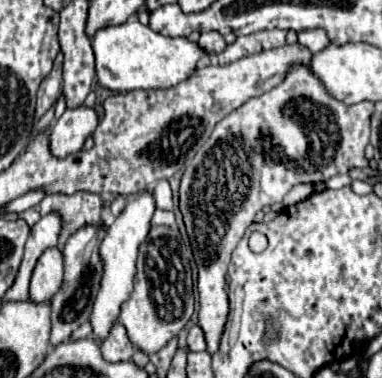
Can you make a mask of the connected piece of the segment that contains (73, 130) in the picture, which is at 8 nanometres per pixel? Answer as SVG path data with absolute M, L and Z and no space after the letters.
M79 106L75 110L65 110L59 120L51 124L49 130L49 150L55 158L65 158L81 150L87 136L95 132L99 124L97 110Z

